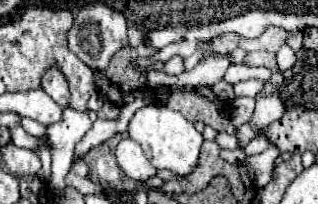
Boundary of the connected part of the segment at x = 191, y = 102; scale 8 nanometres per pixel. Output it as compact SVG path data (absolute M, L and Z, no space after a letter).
M169 89L169 99L165 103L169 109L183 113L189 121L203 121L211 125L217 133L237 133L237 127L217 111L217 105L199 93L185 93L181 89Z

